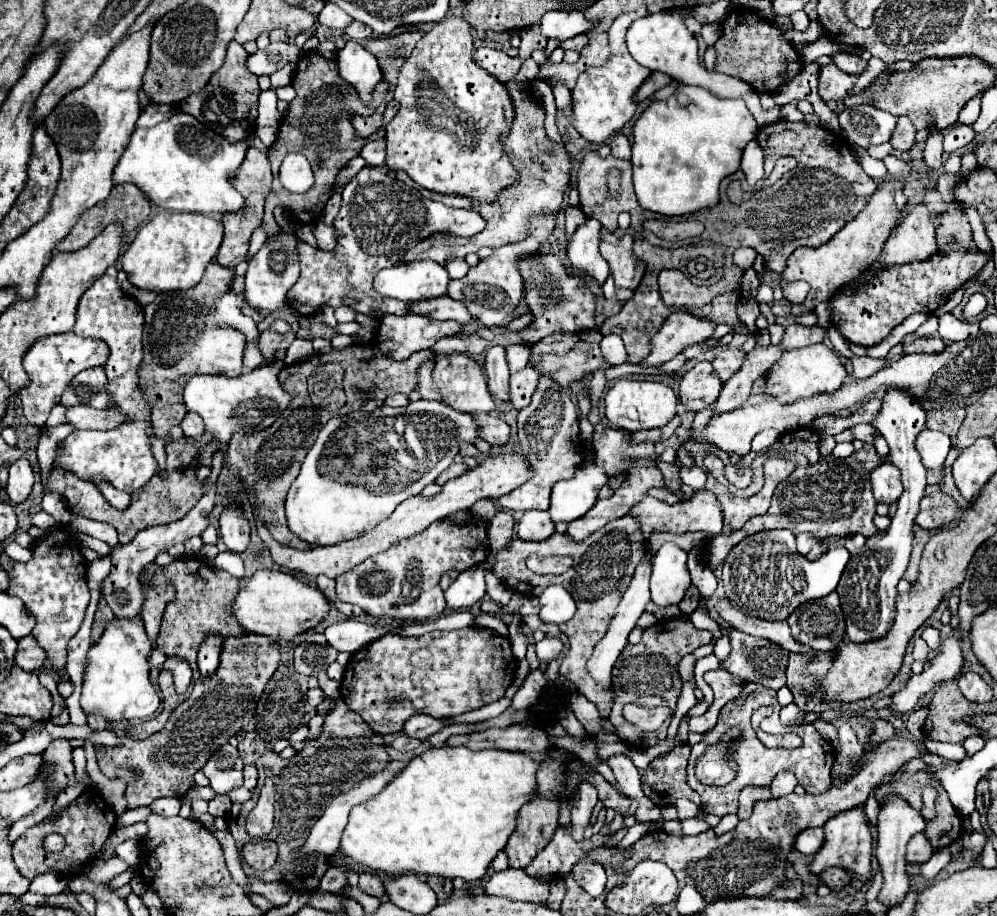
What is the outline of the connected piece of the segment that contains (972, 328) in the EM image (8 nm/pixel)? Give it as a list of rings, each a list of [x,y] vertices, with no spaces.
[[[942,314],[940,316],[940,326],[946,326],[946,342],[960,342],[966,340],[974,334],[978,334],[978,324],[970,324],[970,322],[962,322],[958,318],[954,318],[952,314]]]

